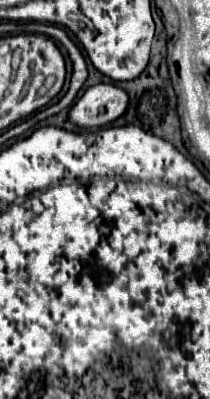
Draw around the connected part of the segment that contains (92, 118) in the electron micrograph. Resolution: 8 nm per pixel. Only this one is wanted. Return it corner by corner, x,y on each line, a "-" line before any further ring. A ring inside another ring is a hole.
95,84
85,90
69,112
69,120
77,126
105,126
117,120
129,104
129,96
115,84

